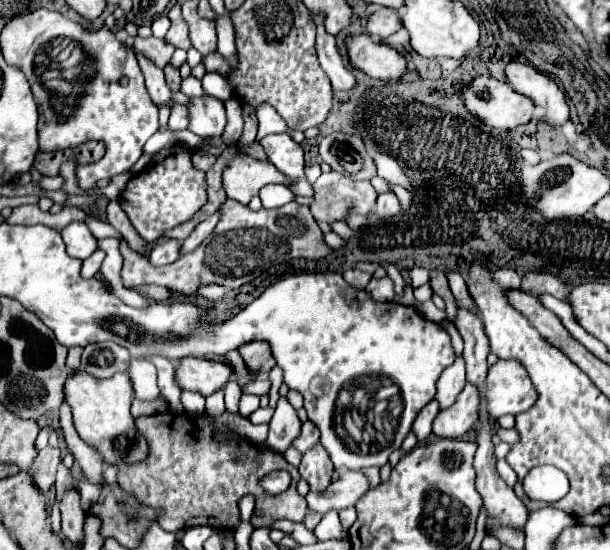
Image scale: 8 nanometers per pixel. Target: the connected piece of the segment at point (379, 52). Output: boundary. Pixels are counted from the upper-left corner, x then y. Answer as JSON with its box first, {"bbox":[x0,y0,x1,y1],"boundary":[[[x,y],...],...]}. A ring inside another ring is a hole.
{"bbox":[345,34,405,80],"boundary":[[[369,34],[345,36],[349,64],[377,80],[399,80],[405,72],[405,58],[387,44],[373,42]]]}

